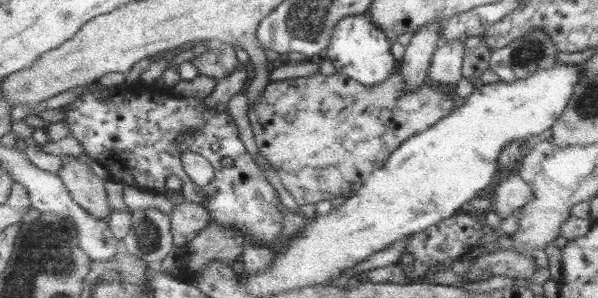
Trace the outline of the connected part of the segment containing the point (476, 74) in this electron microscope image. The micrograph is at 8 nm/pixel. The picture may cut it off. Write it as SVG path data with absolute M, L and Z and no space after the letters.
M469 36L463 39L465 56L462 62L462 76L474 85L480 76L488 69L492 51L484 45L483 36Z

